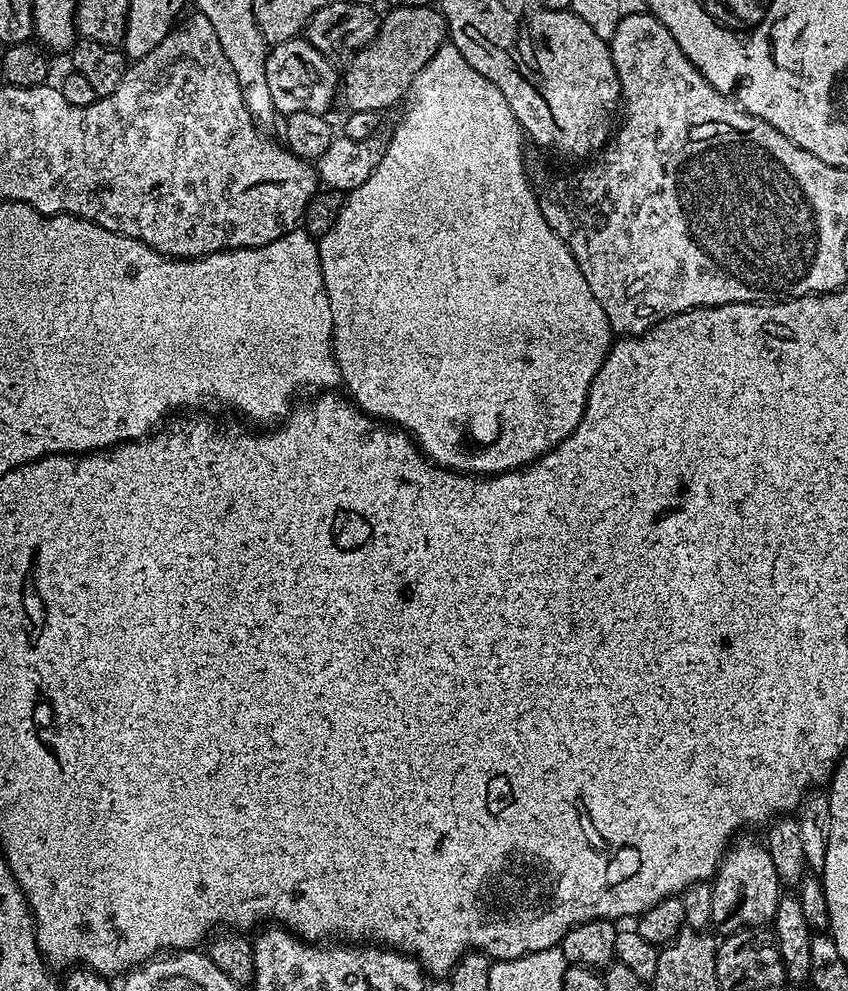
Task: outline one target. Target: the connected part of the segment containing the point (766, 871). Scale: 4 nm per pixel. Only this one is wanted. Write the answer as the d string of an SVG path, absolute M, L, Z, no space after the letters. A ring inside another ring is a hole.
M741 835L724 853L724 859L721 860L711 881L714 902L711 927L717 928L715 931L720 934L739 932L742 928L771 925L776 919L778 902L782 895L778 870L767 847L763 843L755 844L750 837L743 836Z

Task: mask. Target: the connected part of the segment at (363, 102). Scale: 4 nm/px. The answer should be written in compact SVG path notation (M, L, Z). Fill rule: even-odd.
M406 6L405 8L392 8L388 13L383 13L380 21L380 29L376 37L364 48L351 57L348 69L342 72L342 100L344 96L345 109L348 112L371 112L383 113L384 108L392 108L396 103L405 99L406 93L411 89L412 81L434 58L434 54L446 42L449 35L448 25L444 19L443 12L432 6Z

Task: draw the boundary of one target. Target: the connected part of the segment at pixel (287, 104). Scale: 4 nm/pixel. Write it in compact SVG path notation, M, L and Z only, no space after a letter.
M306 38L287 40L269 47L266 58L266 83L274 98L277 113L318 112L327 113L332 99L338 96L338 68L324 53L318 51Z

